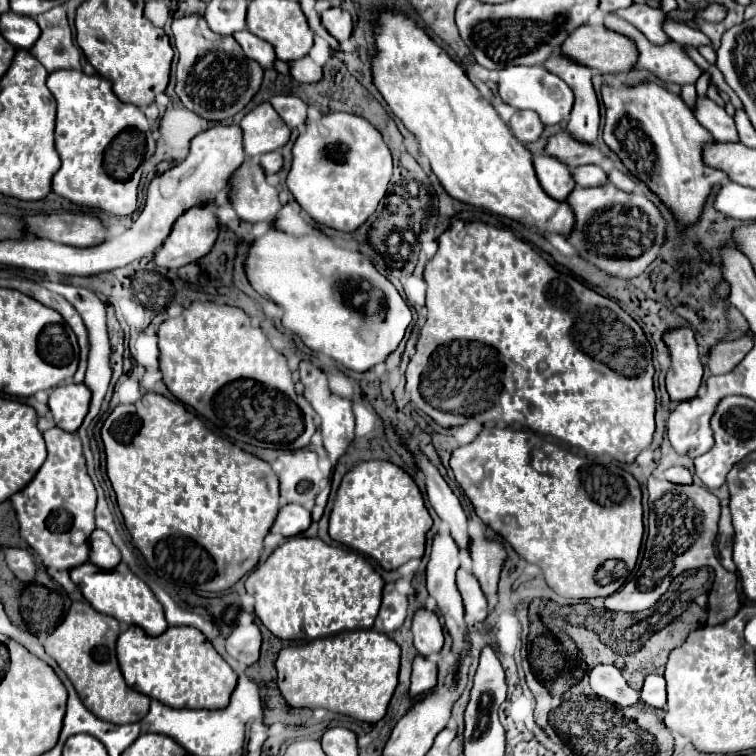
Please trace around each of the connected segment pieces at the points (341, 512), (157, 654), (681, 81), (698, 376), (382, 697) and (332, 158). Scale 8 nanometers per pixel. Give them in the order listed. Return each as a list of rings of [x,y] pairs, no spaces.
[[[365,461],[365,463],[359,463],[355,469],[351,469],[339,485],[337,499],[333,503],[331,517],[329,517],[329,535],[331,535],[331,539],[335,539],[347,547],[351,547],[359,553],[367,553],[369,557],[377,559],[383,569],[393,571],[411,559],[423,557],[425,535],[431,529],[431,525],[433,525],[433,519],[423,503],[423,495],[405,469],[401,469],[389,461]]]
[[[129,627],[117,639],[117,659],[127,685],[143,695],[157,699],[175,709],[225,709],[237,685],[235,671],[225,663],[225,659],[213,649],[205,635],[195,627],[169,627],[159,637],[149,637],[139,627]]]
[[[613,15],[605,17],[605,27],[619,35],[625,35],[635,43],[639,57],[633,69],[645,69],[655,77],[659,77],[663,83],[677,83],[677,85],[689,85],[689,83],[693,85],[703,73],[683,53],[679,43],[669,43],[663,47],[649,45],[649,41],[645,41],[645,35],[639,29],[635,29],[627,21],[621,21],[619,17],[613,17]]]
[[[673,329],[665,333],[665,343],[671,353],[671,371],[667,373],[667,393],[673,403],[697,397],[703,381],[703,365],[697,351],[697,341],[691,329]]]
[[[375,629],[343,631],[339,635],[331,635],[325,639],[315,639],[303,645],[291,645],[281,649],[277,657],[277,673],[279,673],[279,691],[291,707],[325,707],[333,713],[341,713],[359,721],[377,723],[385,717],[389,699],[397,687],[397,673],[399,673],[399,645],[379,633]]]
[[[329,113],[329,115],[323,115],[321,125],[307,121],[303,133],[297,137],[293,145],[293,165],[287,175],[287,187],[295,195],[297,203],[317,223],[337,231],[355,231],[377,209],[379,201],[387,191],[391,171],[393,171],[391,153],[383,143],[381,133],[367,119],[351,113]]]

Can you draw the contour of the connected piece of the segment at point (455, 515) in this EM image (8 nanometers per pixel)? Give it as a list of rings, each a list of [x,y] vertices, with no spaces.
[[[413,449],[413,453],[415,453],[415,459],[417,459],[417,465],[425,473],[427,495],[429,495],[429,501],[431,501],[435,513],[441,517],[441,521],[445,521],[449,525],[451,537],[457,543],[457,547],[461,551],[469,553],[471,541],[469,541],[469,533],[467,533],[467,517],[463,513],[463,507],[461,507],[459,499],[449,489],[449,485],[441,477],[441,473],[429,463],[429,459],[417,449]]]

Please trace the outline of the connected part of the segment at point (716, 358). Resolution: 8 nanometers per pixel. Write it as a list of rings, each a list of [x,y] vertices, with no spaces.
[[[747,335],[733,339],[733,341],[727,341],[727,343],[723,341],[723,343],[713,345],[709,359],[707,359],[711,375],[729,373],[729,369],[733,369],[749,353],[751,347],[753,347],[753,339]]]

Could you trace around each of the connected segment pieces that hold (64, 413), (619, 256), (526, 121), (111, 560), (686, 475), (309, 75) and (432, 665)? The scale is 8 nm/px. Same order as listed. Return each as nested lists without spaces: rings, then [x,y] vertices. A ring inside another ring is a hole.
[[[65,385],[55,387],[49,395],[49,409],[53,413],[55,425],[75,433],[89,409],[91,391],[85,385]]]
[[[607,183],[603,187],[577,187],[567,197],[567,201],[573,207],[577,219],[567,241],[585,261],[591,261],[611,275],[617,275],[617,271],[623,267],[629,269],[629,277],[641,275],[665,243],[667,221],[663,219],[659,207],[645,195],[625,193]]]
[[[515,111],[515,115],[509,121],[509,127],[513,131],[513,135],[521,141],[521,143],[529,143],[529,141],[537,141],[545,129],[543,121],[539,119],[537,113],[533,111]]]
[[[95,529],[89,537],[89,549],[91,549],[91,555],[89,555],[89,561],[93,565],[97,565],[99,569],[115,569],[121,561],[121,553],[119,549],[113,545],[113,541],[109,541],[109,535],[101,529]]]
[[[671,467],[665,471],[665,479],[673,481],[673,483],[679,483],[679,485],[689,485],[693,481],[691,477],[691,471],[685,469],[685,467]]]
[[[311,57],[297,59],[291,65],[291,75],[299,83],[317,83],[323,79],[323,67],[319,67]]]
[[[415,657],[413,661],[413,673],[411,673],[411,687],[409,695],[419,697],[429,693],[437,685],[437,663],[433,659]]]

